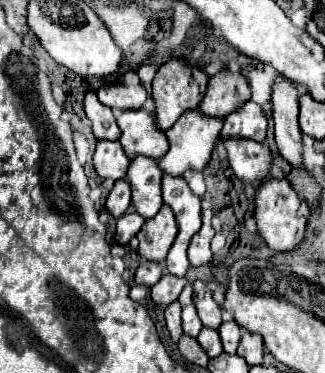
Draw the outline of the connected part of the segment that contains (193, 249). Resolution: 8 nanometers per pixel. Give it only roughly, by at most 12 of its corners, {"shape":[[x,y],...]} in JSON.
{"shape":[[203,210],[203,226],[191,238],[191,266],[209,264],[209,242],[215,234],[211,210]]}

